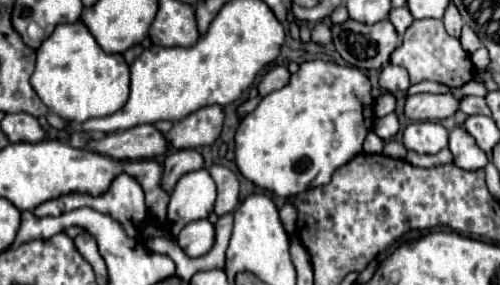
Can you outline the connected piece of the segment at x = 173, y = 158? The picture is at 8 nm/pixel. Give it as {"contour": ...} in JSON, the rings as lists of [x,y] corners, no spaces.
{"contour":[[[180,149],[180,151],[168,153],[168,157],[164,161],[164,169],[162,169],[162,181],[160,181],[162,189],[172,191],[176,181],[184,173],[200,169],[200,167],[204,167],[204,161],[202,161],[202,155],[196,153],[194,149]]]}

